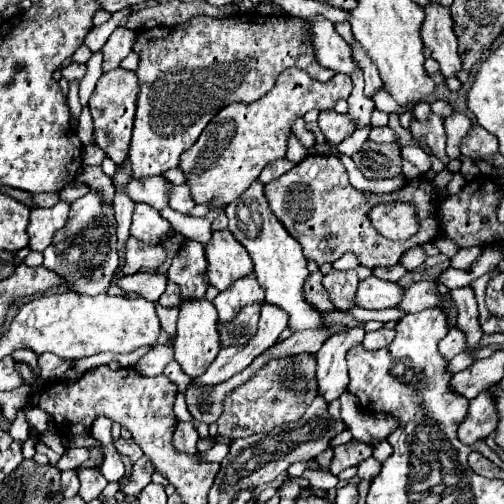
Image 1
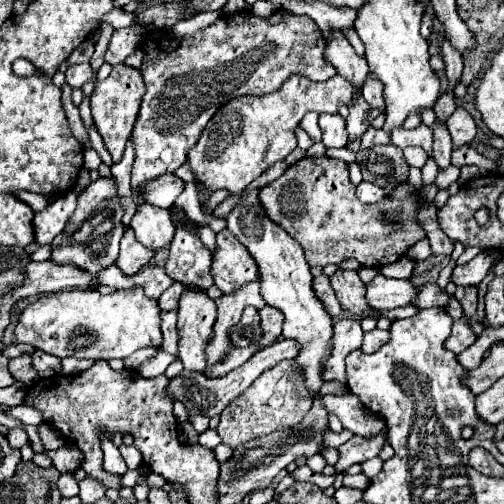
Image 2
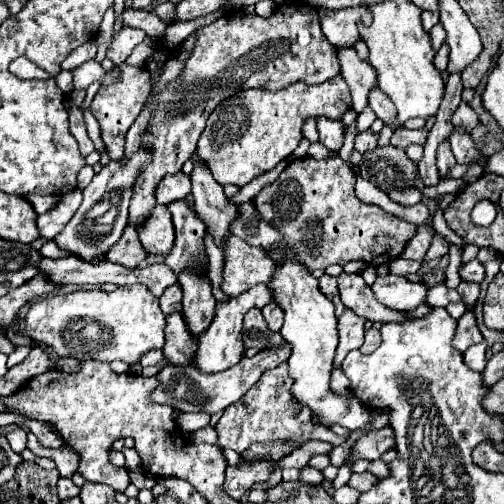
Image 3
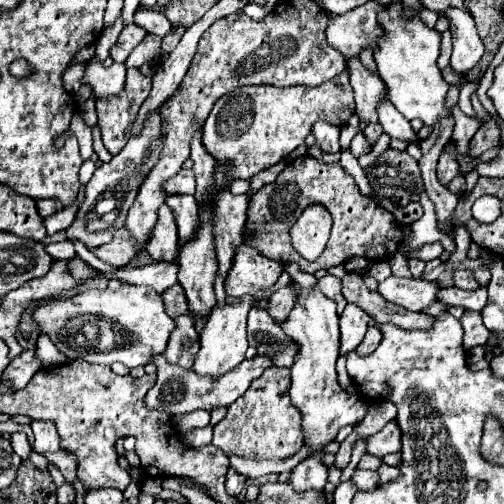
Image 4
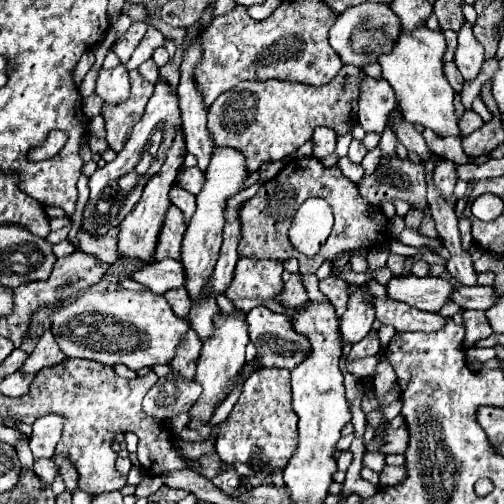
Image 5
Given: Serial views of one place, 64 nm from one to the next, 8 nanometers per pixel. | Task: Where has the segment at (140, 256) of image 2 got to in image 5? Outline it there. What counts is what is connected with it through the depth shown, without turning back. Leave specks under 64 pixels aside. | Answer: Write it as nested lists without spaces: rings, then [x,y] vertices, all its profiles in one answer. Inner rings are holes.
[[[82,228],[76,234],[80,250],[90,252],[104,262],[116,262],[118,260],[116,258],[118,256],[116,254],[116,236],[118,236],[118,228],[108,230],[104,236],[88,236],[88,232],[84,232]]]

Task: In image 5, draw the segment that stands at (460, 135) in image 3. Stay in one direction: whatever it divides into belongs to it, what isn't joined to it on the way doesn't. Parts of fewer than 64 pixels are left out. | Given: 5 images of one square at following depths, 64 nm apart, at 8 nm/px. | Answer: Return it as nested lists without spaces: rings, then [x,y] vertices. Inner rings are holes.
[[[470,108],[470,110],[466,110],[462,116],[460,116],[460,120],[458,120],[458,126],[460,126],[460,130],[464,130],[462,134],[464,136],[468,136],[468,134],[472,134],[474,130],[478,130],[480,126],[484,124],[484,120]]]

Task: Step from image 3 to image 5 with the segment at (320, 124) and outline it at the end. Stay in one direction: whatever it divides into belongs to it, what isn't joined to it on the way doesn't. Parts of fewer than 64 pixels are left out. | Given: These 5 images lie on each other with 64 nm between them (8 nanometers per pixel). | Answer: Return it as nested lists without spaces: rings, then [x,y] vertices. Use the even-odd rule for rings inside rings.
[[[318,126],[318,128],[314,130],[312,144],[314,144],[312,156],[318,158],[318,160],[322,160],[322,158],[326,158],[326,156],[330,156],[330,154],[334,152],[336,134],[334,134],[330,128],[326,128],[326,126]]]

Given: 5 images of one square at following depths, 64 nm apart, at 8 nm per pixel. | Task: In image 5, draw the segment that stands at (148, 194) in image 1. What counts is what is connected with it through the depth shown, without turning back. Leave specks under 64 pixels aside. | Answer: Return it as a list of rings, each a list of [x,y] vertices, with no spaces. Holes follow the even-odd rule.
[[[186,168],[182,174],[180,174],[180,178],[178,178],[178,182],[180,182],[180,186],[182,188],[186,188],[188,192],[192,192],[192,194],[198,194],[200,192],[200,188],[204,186],[204,180],[206,180],[206,176],[204,176],[204,172],[200,170],[200,168]]]

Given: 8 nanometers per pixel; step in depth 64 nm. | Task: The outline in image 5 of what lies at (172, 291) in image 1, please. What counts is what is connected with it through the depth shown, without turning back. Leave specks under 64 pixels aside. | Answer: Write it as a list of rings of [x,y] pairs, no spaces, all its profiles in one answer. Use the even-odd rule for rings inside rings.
[[[186,288],[170,290],[170,292],[166,292],[166,294],[164,294],[164,298],[168,300],[168,304],[170,304],[170,308],[174,310],[174,314],[176,314],[176,316],[180,316],[180,318],[186,318],[186,316],[188,316],[188,310],[190,310],[192,300],[190,300],[190,296],[188,296],[188,290],[186,290]]]

